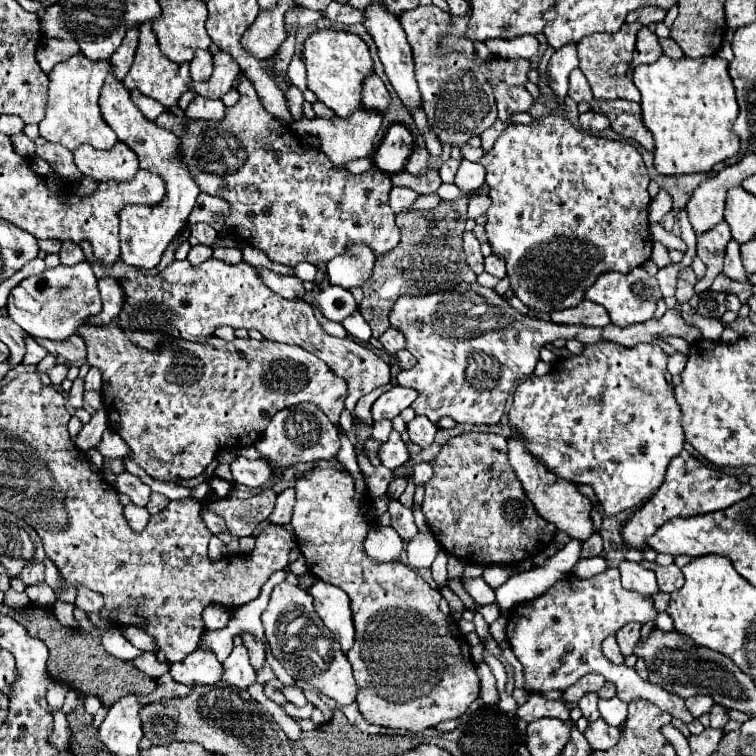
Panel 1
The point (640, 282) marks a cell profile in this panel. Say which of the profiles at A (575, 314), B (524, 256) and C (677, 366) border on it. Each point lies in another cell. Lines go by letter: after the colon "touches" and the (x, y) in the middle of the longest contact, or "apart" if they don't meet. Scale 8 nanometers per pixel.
A: touches (601, 305)
B: touches (607, 272)
C: apart

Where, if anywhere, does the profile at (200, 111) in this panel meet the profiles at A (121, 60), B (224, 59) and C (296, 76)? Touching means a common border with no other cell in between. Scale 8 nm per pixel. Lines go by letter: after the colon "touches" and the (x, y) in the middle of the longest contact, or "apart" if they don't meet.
A: apart
B: touches (209, 97)
C: apart

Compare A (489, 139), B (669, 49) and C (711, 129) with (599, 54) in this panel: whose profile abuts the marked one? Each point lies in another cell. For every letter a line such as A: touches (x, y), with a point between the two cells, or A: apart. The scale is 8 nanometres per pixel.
A: apart
B: apart
C: touches (636, 88)

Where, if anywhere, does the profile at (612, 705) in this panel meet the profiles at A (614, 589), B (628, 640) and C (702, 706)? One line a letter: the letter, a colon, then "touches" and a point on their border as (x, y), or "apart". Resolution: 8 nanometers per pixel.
A: touches (621, 700)
B: apart
C: apart

